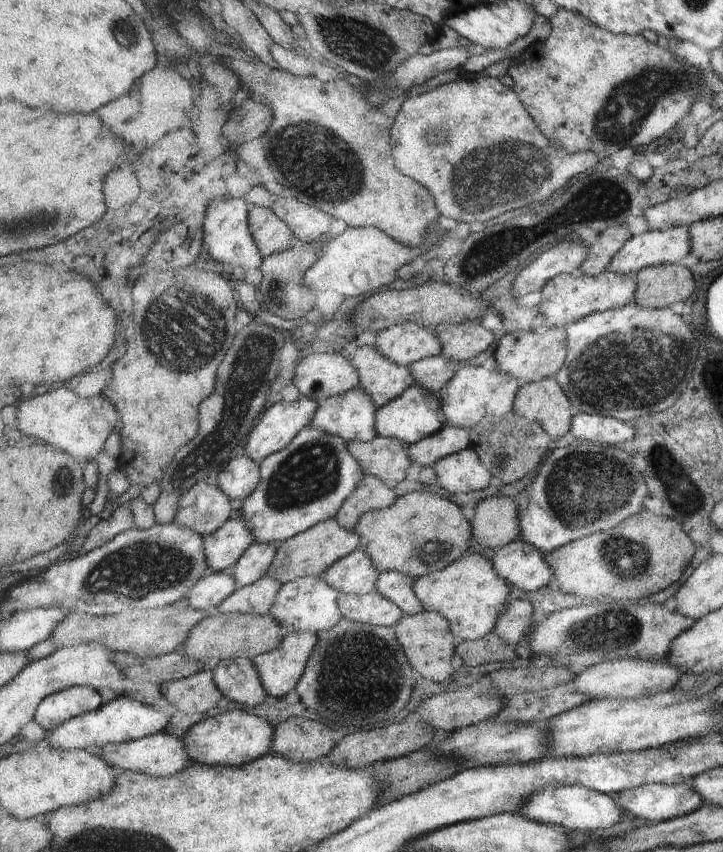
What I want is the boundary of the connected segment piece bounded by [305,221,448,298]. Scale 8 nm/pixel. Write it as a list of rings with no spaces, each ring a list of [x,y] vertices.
[[[433,221],[424,234],[424,241],[416,247],[410,247],[402,242],[391,238],[386,232],[375,227],[349,227],[337,237],[329,239],[327,244],[322,246],[322,257],[314,267],[311,267],[306,272],[305,286],[309,290],[315,292],[315,296],[326,291],[333,291],[339,293],[343,297],[359,297],[361,295],[369,294],[371,290],[378,290],[383,286],[393,284],[397,278],[398,273],[405,265],[417,265],[420,256],[427,254],[437,242],[441,242],[447,236],[448,230],[443,228],[440,221]]]

